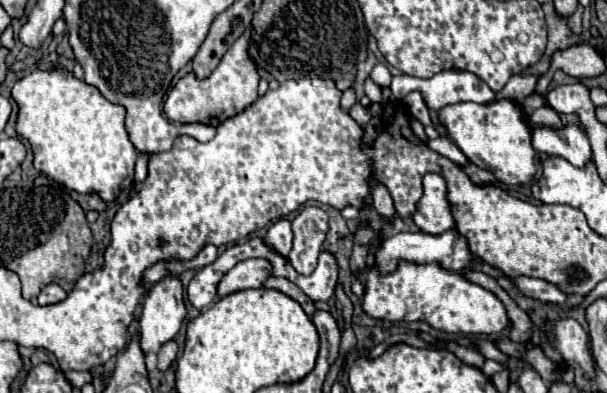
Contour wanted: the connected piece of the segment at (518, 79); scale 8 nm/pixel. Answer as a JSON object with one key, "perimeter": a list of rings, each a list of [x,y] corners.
{"perimeter":[[[517,74],[495,96],[505,98],[505,100],[513,100],[513,102],[521,102],[523,98],[527,98],[535,92],[537,82],[539,82],[539,74]]]}

